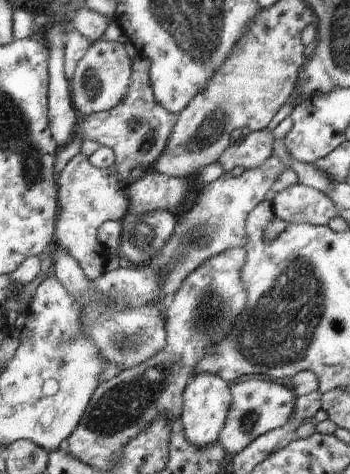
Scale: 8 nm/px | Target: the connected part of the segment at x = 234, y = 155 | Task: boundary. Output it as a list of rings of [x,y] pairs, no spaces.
[[[264,128],[250,132],[239,141],[228,146],[218,158],[224,171],[231,173],[234,167],[254,168],[264,163],[273,153],[274,138],[272,130]]]

